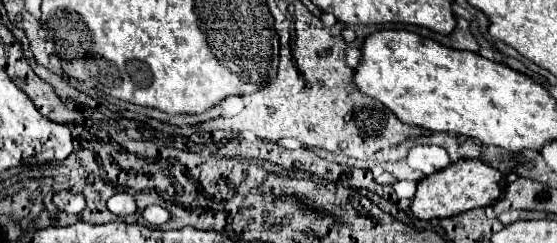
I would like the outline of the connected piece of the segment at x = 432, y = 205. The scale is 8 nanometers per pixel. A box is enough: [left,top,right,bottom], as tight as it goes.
[411,159,503,219]

